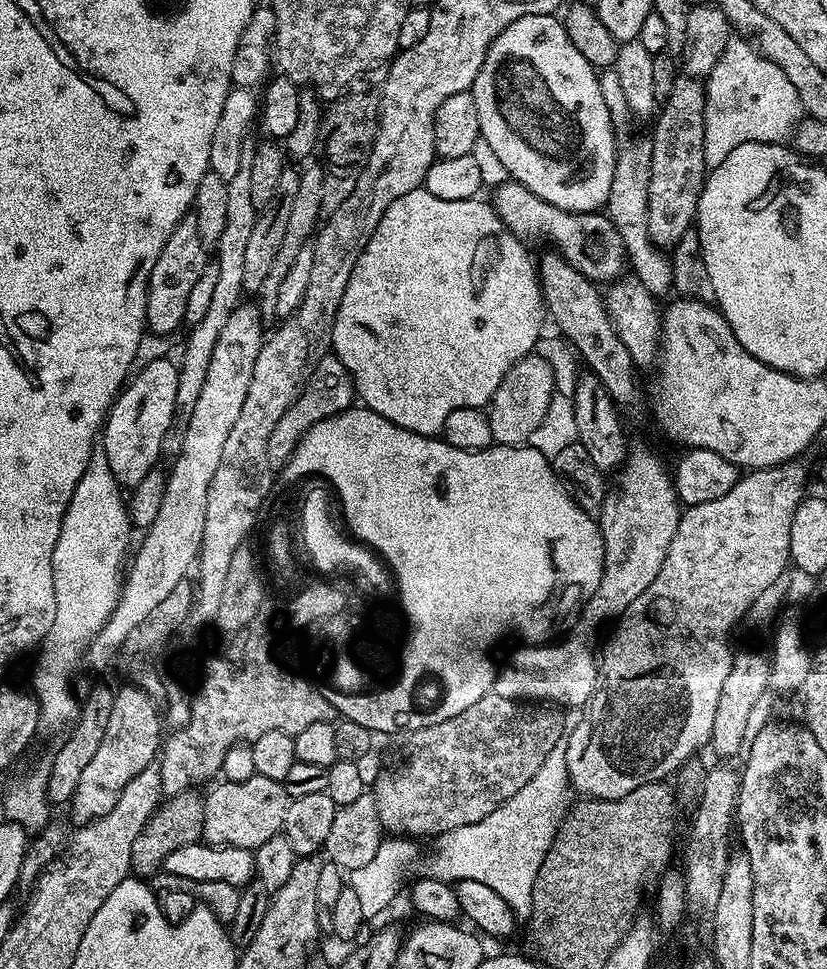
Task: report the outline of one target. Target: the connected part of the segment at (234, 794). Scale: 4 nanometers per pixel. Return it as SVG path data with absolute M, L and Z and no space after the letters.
M261 776L246 778L246 782L224 780L204 796L204 835L207 843L218 847L238 846L255 850L262 842L283 832L283 823L290 799L283 783Z

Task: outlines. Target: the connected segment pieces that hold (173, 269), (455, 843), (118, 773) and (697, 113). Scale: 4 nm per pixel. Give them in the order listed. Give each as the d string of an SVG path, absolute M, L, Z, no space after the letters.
M190 214L182 217L178 226L174 226L174 234L166 238L166 246L162 246L162 254L158 254L158 262L154 262L154 270L148 279L146 328L149 333L168 336L184 324L190 290L201 277L209 259L209 253L202 246L202 238L198 238L198 218Z
M578 708L567 709L562 718L561 737L530 782L526 782L513 798L507 799L481 821L456 827L437 837L436 850L426 862L424 872L427 877L451 884L459 880L481 882L510 906L517 919L531 917L538 870L574 802L566 749L570 736L574 734L574 726L582 722L582 711Z
M143 688L115 689L111 715L107 720L106 732L94 758L86 765L86 770L78 781L70 801L72 816L77 825L88 824L92 820L111 810L114 802L118 802L118 794L142 770L151 767L157 759L162 747L162 735L160 736L160 724L162 728L162 712L157 701L153 700Z
M677 75L670 98L659 109L660 117L650 133L653 158L650 165L649 206L646 207L649 238L655 246L673 248L696 216L698 198L704 189L704 178L709 171L702 150L704 141L704 84L697 77Z

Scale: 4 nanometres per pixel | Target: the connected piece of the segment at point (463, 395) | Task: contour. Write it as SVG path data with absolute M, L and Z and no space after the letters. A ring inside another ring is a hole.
M423 186L410 190L410 194L402 194L402 198L394 198L394 202L386 206L382 222L378 222L374 234L370 234L370 242L366 242L358 262L354 262L354 270L350 270L350 282L346 282L346 294L342 294L338 314L334 318L331 351L342 362L342 366L346 366L359 403L414 434L439 437L450 410L484 408L491 404L494 390L498 390L502 378L506 378L508 371L524 356L533 355L536 343L545 331L546 309L537 265L528 257L524 249L527 248L525 241L518 239L504 225L491 203L484 201L483 204L481 200L447 201L436 198Z

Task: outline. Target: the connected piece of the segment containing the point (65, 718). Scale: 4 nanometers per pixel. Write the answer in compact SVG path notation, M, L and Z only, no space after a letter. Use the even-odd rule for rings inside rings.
M103 446L93 447L90 462L86 462L86 470L82 470L82 478L78 478L78 486L74 486L74 494L70 498L68 508L62 518L62 530L58 534L58 542L52 555L52 573L54 574L54 626L46 634L43 644L39 645L36 656L36 669L32 672L31 691L40 704L39 727L52 728L55 724L71 725L77 718L78 696L72 693L71 672L88 655L88 647L94 638L106 626L110 614L116 609L120 597L120 589L124 587L126 577L126 558L128 539L134 535L132 519L128 516L128 505L125 493L120 493L122 486L114 478L114 470L110 470L110 462L106 460Z

